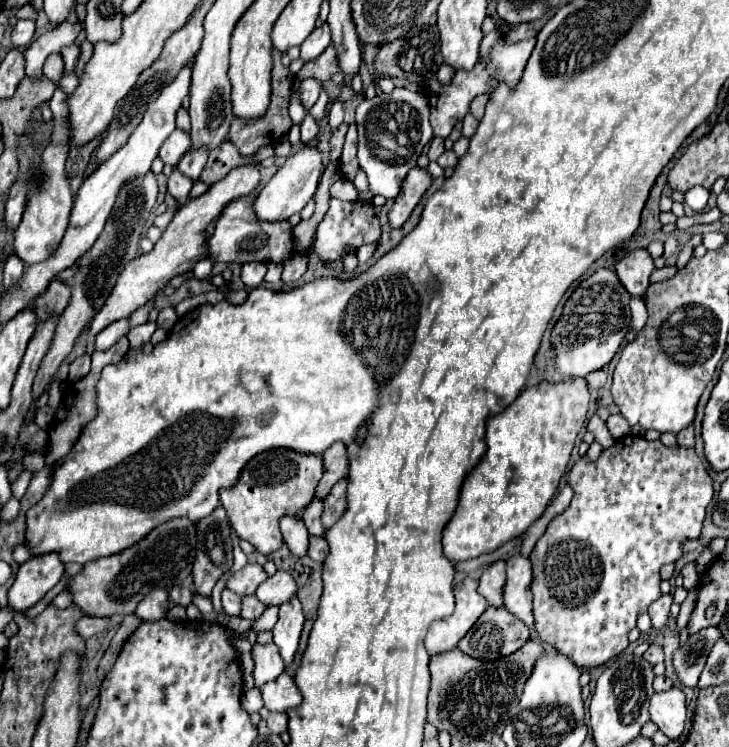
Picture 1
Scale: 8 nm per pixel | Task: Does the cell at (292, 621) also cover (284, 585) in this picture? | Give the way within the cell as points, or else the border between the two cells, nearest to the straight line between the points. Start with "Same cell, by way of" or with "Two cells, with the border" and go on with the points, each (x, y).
Two cells, with the border (279, 607), (280, 604), (283, 604), (284, 602), (286, 602), (286, 600), (290, 600), (290, 598), (293, 595), (297, 595)

